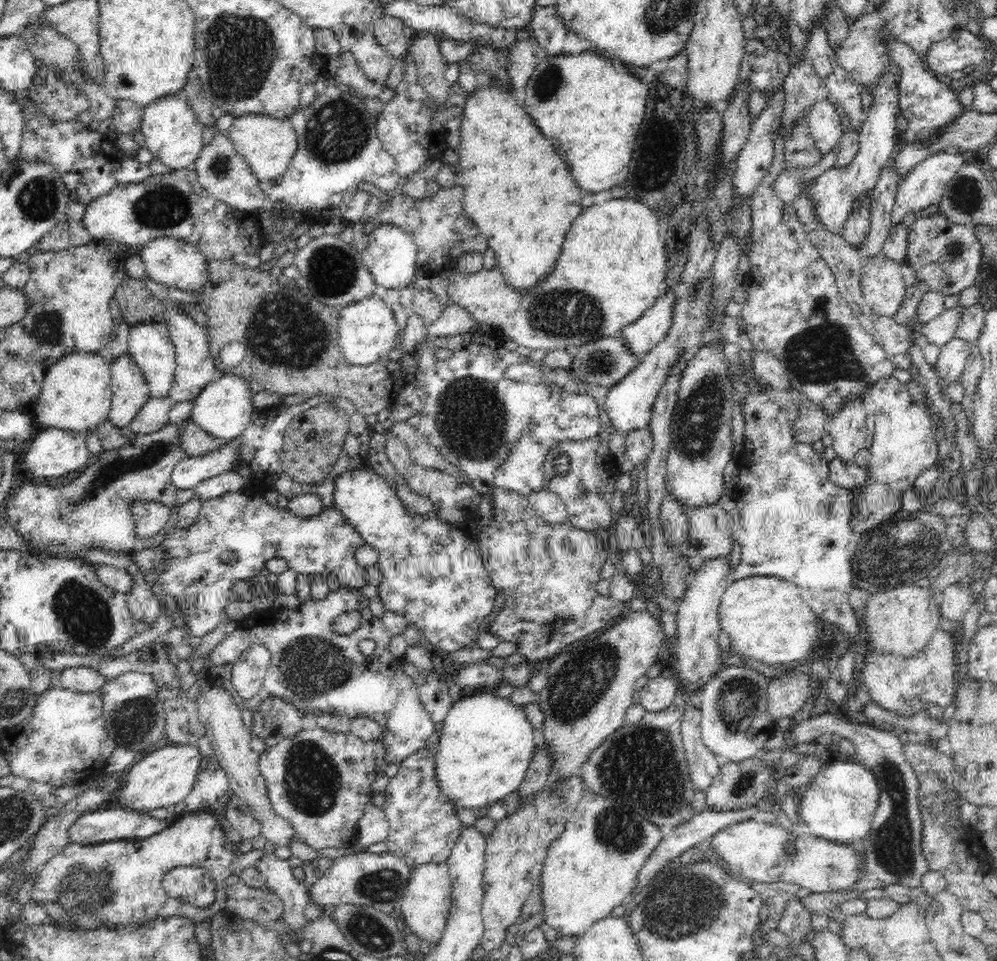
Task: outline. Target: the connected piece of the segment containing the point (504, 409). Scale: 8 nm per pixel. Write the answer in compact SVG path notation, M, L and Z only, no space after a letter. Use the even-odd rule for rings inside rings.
M458 334L452 337L436 337L424 341L423 338L416 342L414 352L418 359L417 371L414 382L425 392L426 400L419 412L420 420L417 429L422 433L428 444L435 446L446 459L455 464L462 475L463 481L470 481L470 485L480 494L490 494L495 488L494 472L498 466L504 464L504 460L510 450L522 436L524 428L528 426L528 410L518 412L514 408L512 392L508 398L508 392L502 386L510 386L510 380L506 380L504 372L508 366L522 362L524 357L519 355L514 346L496 342L487 334ZM447 347L453 351L453 355L447 361L437 361L434 354L439 348Z

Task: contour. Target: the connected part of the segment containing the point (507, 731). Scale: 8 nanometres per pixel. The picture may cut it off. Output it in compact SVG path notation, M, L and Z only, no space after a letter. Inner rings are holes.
M494 691L476 692L454 702L443 722L434 764L438 785L454 806L470 809L488 806L520 788L540 743L539 732L530 723L524 707L514 705L508 698L498 697Z

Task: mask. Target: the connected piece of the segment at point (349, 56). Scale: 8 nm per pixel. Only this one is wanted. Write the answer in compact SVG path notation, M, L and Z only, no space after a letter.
M352 51L343 52L339 56L338 62L340 67L335 76L337 85L343 84L344 86L352 87L362 96L367 96L371 99L376 98L382 92L382 86L373 82L362 71Z

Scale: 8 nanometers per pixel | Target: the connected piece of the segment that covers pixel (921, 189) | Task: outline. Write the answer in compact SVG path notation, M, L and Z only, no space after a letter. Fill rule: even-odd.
M947 150L931 156L928 156L923 162L920 162L916 167L912 168L904 178L899 182L896 200L894 202L894 210L892 210L892 227L898 224L908 213L919 214L923 209L930 204L937 204L944 196L946 186L954 174L968 162L978 160L975 155L969 153L957 154L955 150Z

